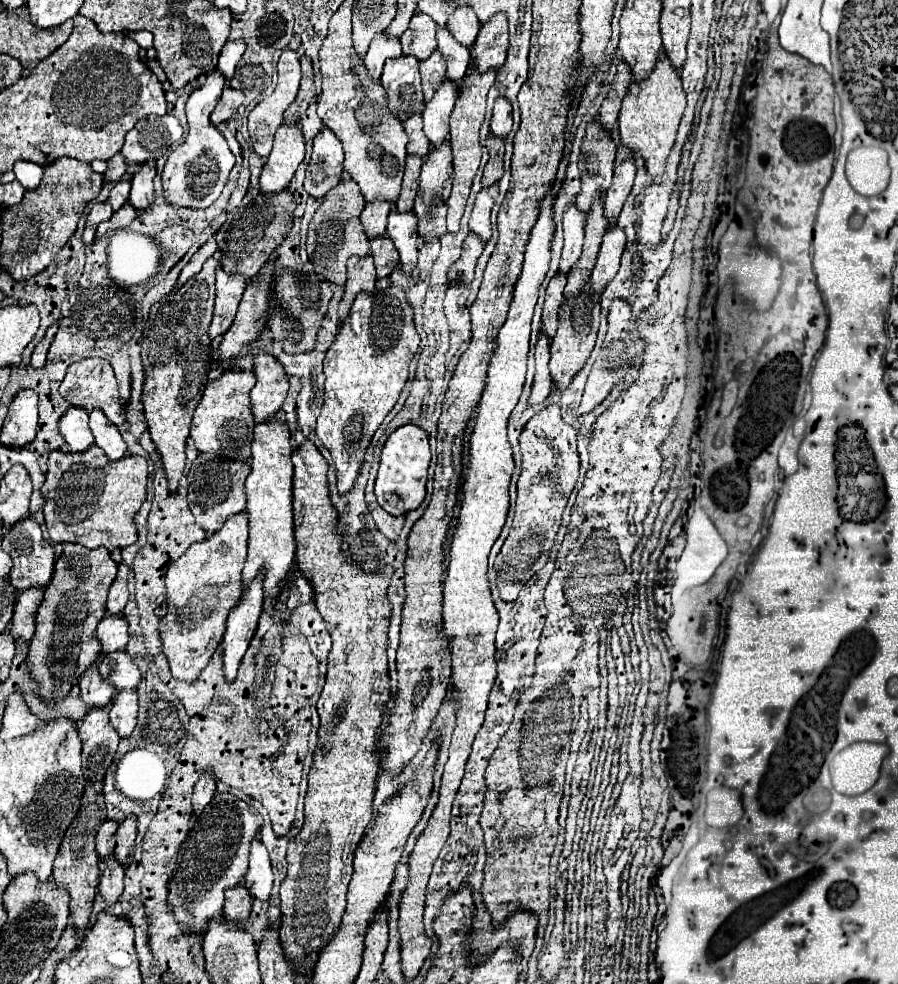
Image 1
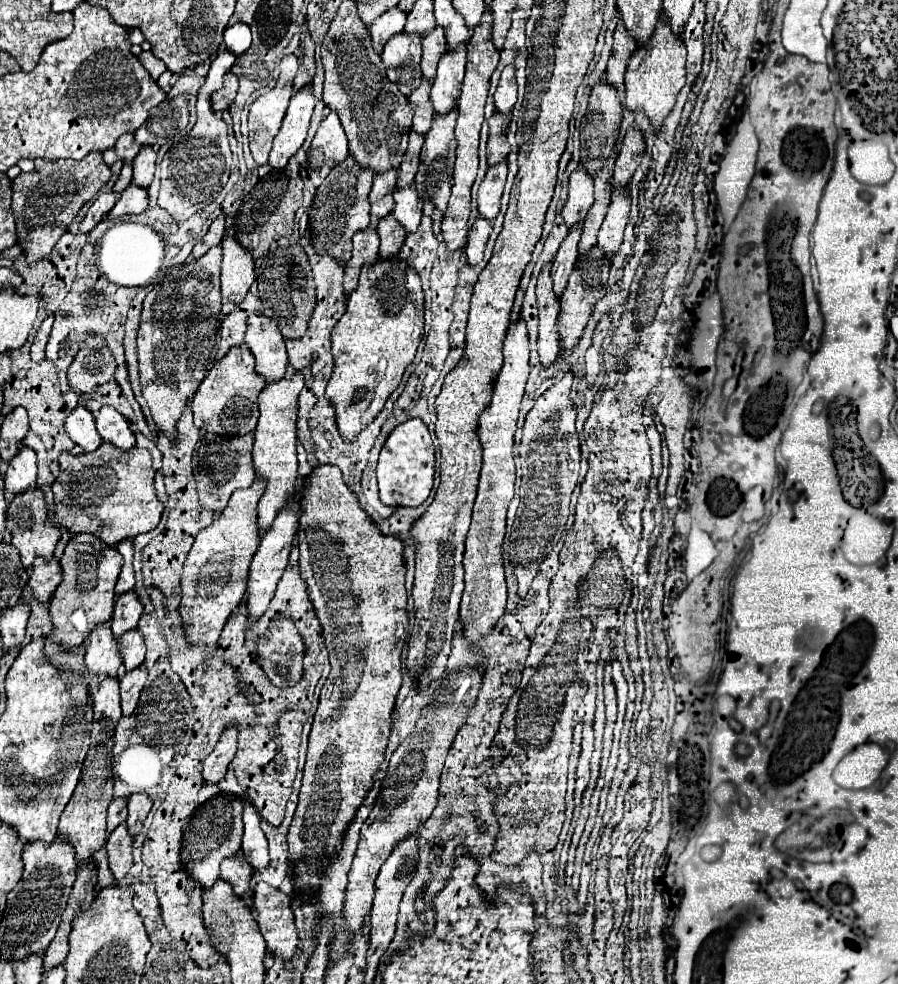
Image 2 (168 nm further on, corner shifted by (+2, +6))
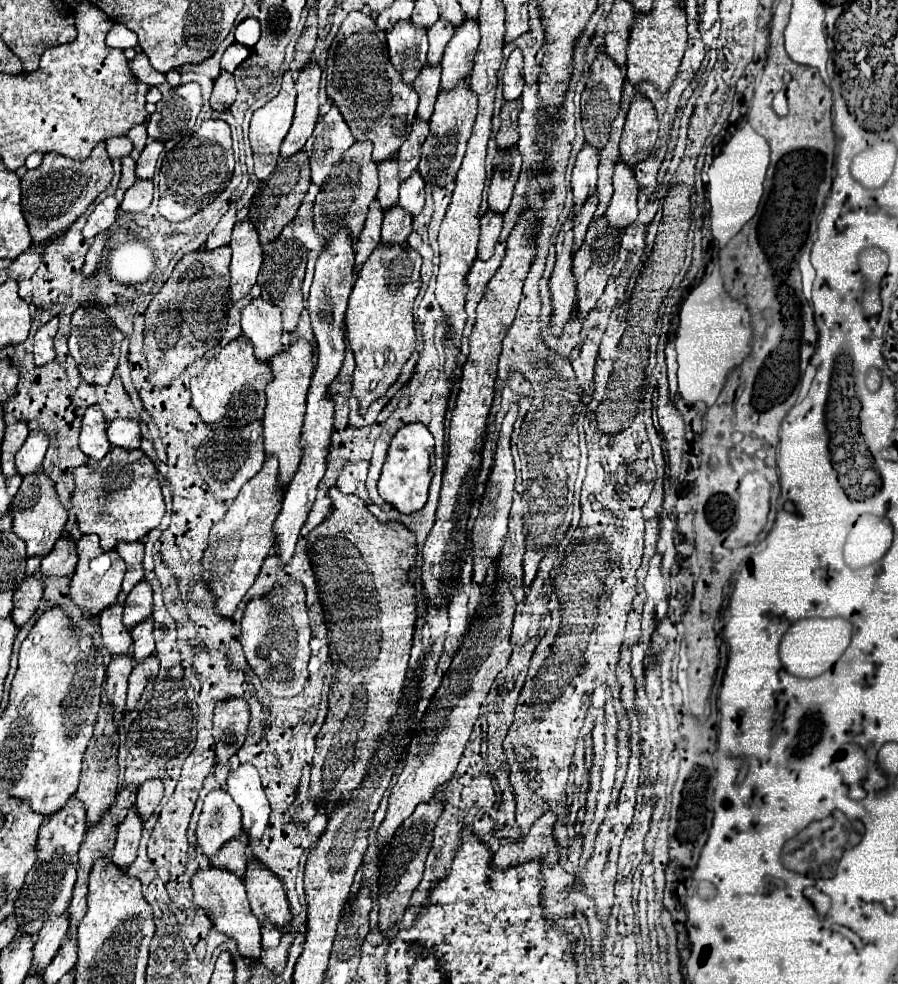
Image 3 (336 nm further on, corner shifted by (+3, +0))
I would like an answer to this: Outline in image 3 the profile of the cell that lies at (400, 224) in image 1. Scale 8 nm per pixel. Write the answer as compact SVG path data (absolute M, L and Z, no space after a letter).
M413 172L399 188L399 206L409 212L411 216L421 214L423 204L425 204L425 192L423 192L425 184L419 176L419 172Z

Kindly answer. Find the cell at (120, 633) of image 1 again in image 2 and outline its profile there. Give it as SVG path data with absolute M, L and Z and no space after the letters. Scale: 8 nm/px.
M134 590L118 596L116 606L114 606L114 614L110 620L114 636L122 636L126 630L136 628L142 612L144 612L144 606Z

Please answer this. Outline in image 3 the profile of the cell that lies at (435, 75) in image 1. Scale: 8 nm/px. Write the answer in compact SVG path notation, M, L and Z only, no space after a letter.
M439 18L429 30L427 30L427 36L429 36L429 52L427 52L427 62L433 64L433 66L439 66L441 62L441 56L443 56L443 50L447 46L447 42L451 40L451 36L455 34L455 28Z

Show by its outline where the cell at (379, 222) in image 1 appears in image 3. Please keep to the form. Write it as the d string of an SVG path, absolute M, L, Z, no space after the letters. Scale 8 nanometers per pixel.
M385 160L379 164L379 192L377 202L383 210L389 210L397 204L399 198L399 172L397 172L397 160Z

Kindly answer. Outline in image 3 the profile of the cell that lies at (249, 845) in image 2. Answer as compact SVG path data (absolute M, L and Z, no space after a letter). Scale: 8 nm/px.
M251 764L233 770L227 778L227 792L243 812L243 832L253 842L259 842L269 820L269 802L257 770Z

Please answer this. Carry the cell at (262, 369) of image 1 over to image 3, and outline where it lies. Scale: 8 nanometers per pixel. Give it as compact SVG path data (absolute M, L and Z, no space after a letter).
M255 298L249 306L245 306L241 312L241 328L243 334L253 342L257 360L271 362L273 356L283 352L281 310L263 298Z

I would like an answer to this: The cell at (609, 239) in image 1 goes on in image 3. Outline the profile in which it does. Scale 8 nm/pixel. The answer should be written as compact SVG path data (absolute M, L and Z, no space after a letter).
M621 160L617 162L615 174L613 174L613 198L605 212L605 220L611 228L623 230L637 218L637 180L633 176L633 170L627 168Z

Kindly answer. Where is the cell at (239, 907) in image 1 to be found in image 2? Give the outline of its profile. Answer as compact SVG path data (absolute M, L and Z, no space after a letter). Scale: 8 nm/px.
M242 852L226 858L220 864L220 878L230 882L238 896L242 896L250 888L250 876L252 876L252 866L248 864Z

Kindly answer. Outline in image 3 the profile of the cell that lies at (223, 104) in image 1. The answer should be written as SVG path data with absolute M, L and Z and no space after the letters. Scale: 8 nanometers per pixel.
M221 72L219 78L215 80L215 88L211 94L211 108L215 112L223 112L235 102L235 96L237 96L237 90L233 82L233 74Z

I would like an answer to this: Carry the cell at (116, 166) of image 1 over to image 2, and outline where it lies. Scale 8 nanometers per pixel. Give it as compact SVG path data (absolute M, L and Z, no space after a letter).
M126 132L126 134L122 134L120 138L118 138L118 142L116 142L116 152L118 152L118 158L120 160L132 160L136 154L138 154L138 150L140 150L140 146L134 142L134 134L132 132Z

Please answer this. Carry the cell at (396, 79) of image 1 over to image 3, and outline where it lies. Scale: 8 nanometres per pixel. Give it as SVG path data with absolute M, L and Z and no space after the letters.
M399 22L387 34L387 46L389 60L393 66L397 66L401 80L405 80L405 84L413 84L425 66L427 30L413 26L411 22Z

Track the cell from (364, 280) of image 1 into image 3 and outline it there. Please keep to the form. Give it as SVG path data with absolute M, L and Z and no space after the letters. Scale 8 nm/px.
M373 200L373 204L369 206L369 214L363 226L361 236L355 242L355 272L359 272L361 264L367 260L367 256L377 248L377 244L381 244L379 234L381 234L381 222L383 222L383 210L379 206L377 200Z

